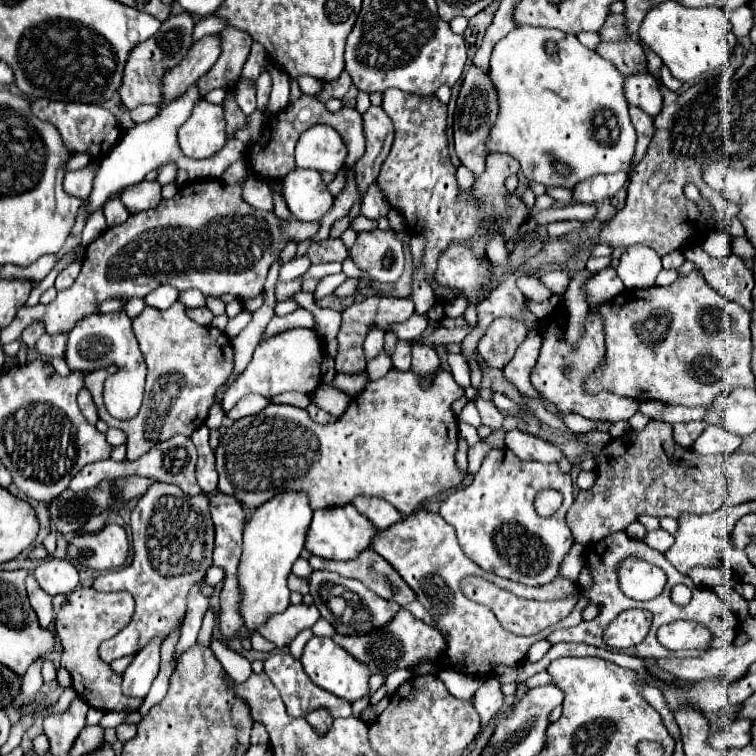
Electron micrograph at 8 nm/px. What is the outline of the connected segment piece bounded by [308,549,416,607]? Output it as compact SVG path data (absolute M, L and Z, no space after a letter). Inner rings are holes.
M372 549L364 551L358 559L352 561L330 561L316 555L312 555L308 561L314 569L328 569L344 577L358 579L378 597L396 601L402 607L416 599L414 591L404 583L404 579L394 571L394 567Z

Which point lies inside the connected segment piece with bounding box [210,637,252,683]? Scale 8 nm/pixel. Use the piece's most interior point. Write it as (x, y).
(237, 666)

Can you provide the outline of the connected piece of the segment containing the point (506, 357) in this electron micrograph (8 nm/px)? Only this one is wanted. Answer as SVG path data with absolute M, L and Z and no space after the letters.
M498 317L488 327L486 335L478 343L478 355L488 367L502 369L514 357L518 345L526 339L526 327L522 321L510 317Z

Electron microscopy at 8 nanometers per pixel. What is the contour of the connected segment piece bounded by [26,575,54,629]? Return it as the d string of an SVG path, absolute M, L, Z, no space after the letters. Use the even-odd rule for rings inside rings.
M28 575L28 577L26 577L26 589L28 589L28 599L30 599L32 609L36 611L36 617L38 617L40 627L48 629L48 627L50 627L50 623L54 621L52 597L40 589L38 581L36 581L32 575Z

